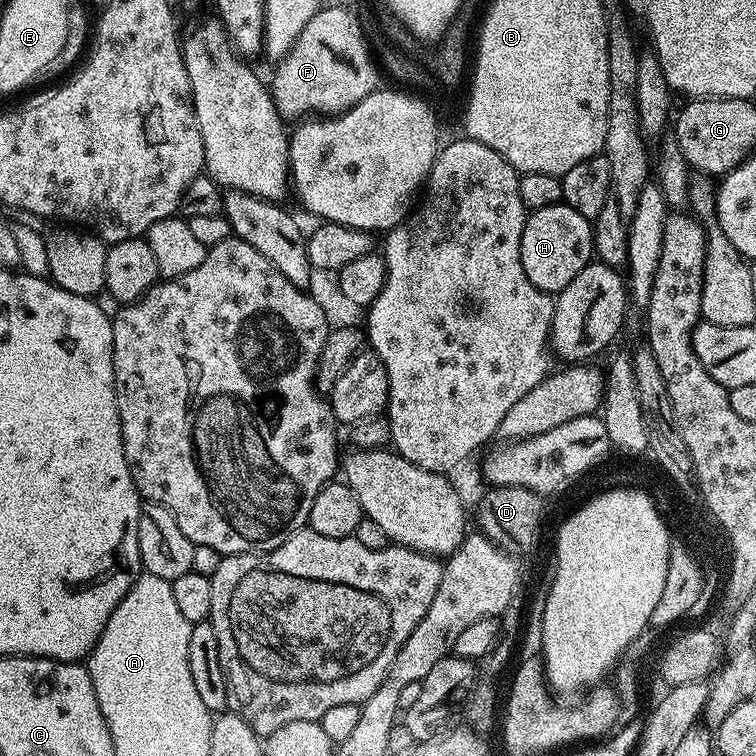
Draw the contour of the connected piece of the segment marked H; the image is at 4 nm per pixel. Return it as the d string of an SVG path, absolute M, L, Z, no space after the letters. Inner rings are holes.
M563 202L529 211L522 230L520 253L526 278L530 278L538 290L558 294L570 286L570 282L574 282L574 278L578 278L580 271L593 259L592 224L578 214L578 210Z

